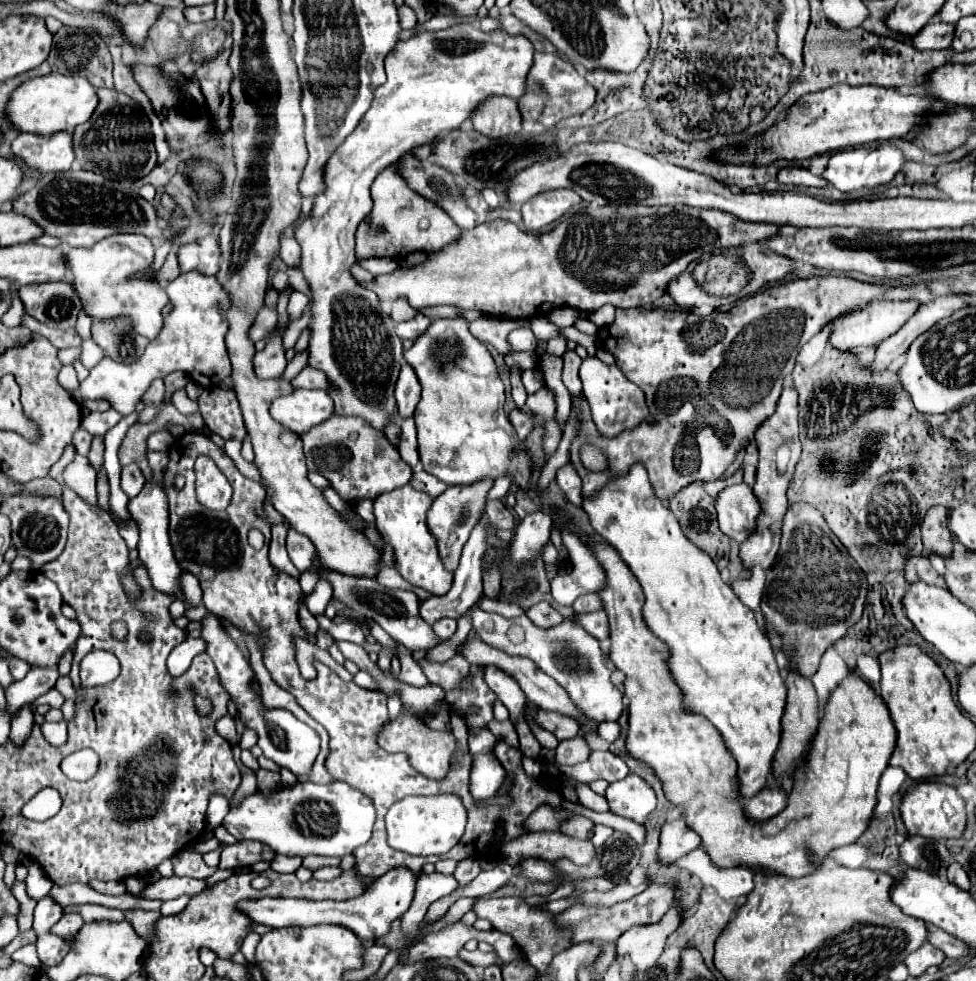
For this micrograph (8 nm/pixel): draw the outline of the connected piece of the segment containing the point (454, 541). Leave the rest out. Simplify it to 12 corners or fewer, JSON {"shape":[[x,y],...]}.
{"shape":[[493,481],[447,487],[429,513],[443,567],[455,573]]}

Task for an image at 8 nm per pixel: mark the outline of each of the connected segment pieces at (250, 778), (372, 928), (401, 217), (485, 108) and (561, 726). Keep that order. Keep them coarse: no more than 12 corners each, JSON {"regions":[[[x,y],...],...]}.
{"regions":[[[235,747],[235,761],[241,769],[243,781],[237,789],[239,797],[253,793],[255,771],[245,767],[239,761],[239,747]],[[393,867],[347,901],[249,899],[269,927],[339,923],[381,937],[415,895],[417,873]],[[385,167],[357,227],[357,259],[439,253],[463,233]],[[489,97],[471,117],[487,137],[521,131],[509,97]],[[539,711],[535,719],[557,741],[571,739],[579,723],[557,711]]]}

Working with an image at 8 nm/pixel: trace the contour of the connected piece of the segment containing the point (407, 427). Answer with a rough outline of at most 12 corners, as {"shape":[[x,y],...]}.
{"shape":[[413,417],[401,419],[399,453],[409,463],[419,461]]}

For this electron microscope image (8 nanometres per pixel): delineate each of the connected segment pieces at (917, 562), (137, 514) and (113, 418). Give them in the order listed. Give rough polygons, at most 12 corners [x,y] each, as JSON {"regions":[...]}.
{"regions":[[[923,555],[905,561],[907,581],[945,587],[943,577]],[[147,451],[153,481],[129,501],[139,559],[157,591],[185,603],[161,479],[169,455]],[[111,408],[82,419],[91,435],[105,433],[121,419]]]}

